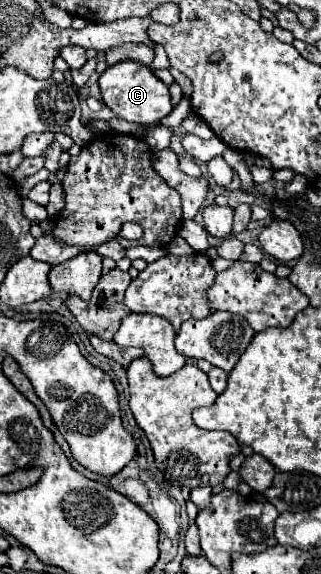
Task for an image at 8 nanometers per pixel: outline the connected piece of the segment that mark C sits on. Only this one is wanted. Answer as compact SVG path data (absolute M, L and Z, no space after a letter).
M116 63L108 67L100 79L98 79L102 101L112 113L124 121L132 121L138 125L154 125L160 123L164 117L172 113L172 101L168 87L152 73L150 67L144 67L140 63Z

